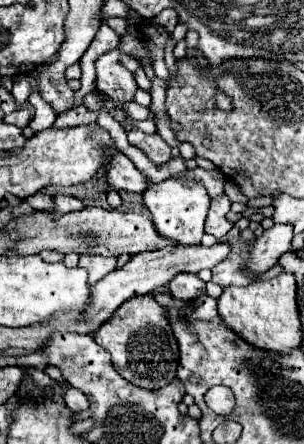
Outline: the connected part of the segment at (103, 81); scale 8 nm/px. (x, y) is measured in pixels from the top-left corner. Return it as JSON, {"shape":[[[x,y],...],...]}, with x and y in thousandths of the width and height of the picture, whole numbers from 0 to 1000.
{"shape":[[[382,108],[316,135],[316,198],[322,207],[368,221],[388,243],[401,243],[408,230],[434,225],[441,207],[454,203],[441,167],[401,149],[395,126],[401,117]]]}

